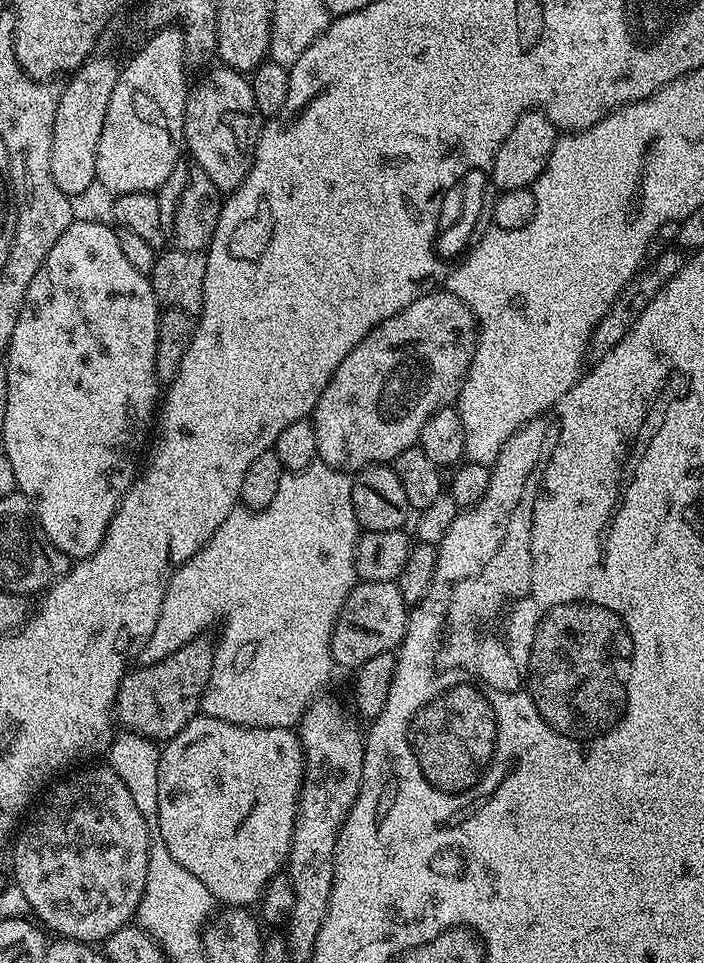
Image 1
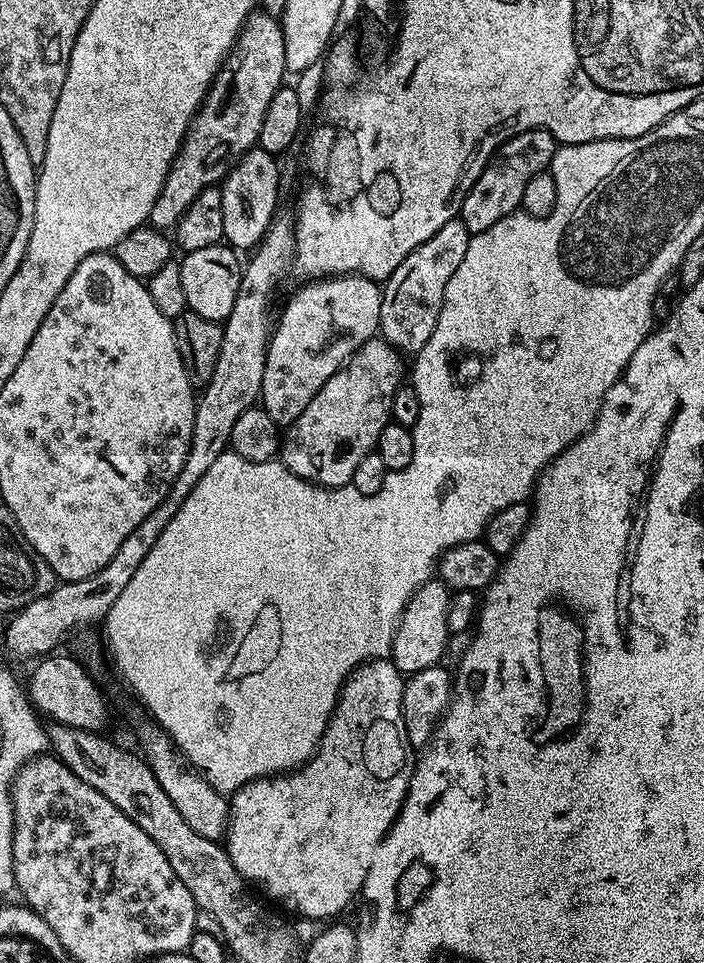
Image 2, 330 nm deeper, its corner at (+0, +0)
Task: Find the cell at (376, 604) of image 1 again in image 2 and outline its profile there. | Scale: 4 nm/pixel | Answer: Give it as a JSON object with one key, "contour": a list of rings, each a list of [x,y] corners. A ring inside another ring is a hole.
{"contour":[[[438,578],[426,583],[406,602],[404,613],[400,615],[394,630],[390,659],[399,672],[411,674],[418,670],[435,668],[441,663],[444,651],[448,648],[448,607],[452,601],[450,590]]]}

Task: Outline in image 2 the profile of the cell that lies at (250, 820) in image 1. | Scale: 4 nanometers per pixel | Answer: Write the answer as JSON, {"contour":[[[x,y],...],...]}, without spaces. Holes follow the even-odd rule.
{"contour":[[[390,658],[368,660],[365,664],[360,664],[350,673],[348,681],[341,686],[336,708],[332,711],[330,722],[322,734],[320,744],[316,747],[314,755],[307,762],[301,764],[298,770],[278,776],[269,776],[262,780],[255,780],[231,793],[228,805],[228,835],[226,837],[226,847],[230,862],[234,862],[238,874],[255,885],[269,901],[271,901],[270,899],[277,900],[281,904],[279,907],[285,913],[297,912],[298,915],[305,916],[308,920],[324,920],[320,922],[328,922],[333,918],[339,917],[336,915],[355,896],[357,899],[361,895],[366,882],[366,870],[370,868],[370,858],[374,858],[374,850],[378,850],[382,838],[386,838],[386,834],[392,829],[392,823],[398,818],[400,807],[404,805],[404,799],[408,793],[410,778],[412,777],[414,749],[411,742],[406,738],[406,726],[402,722],[402,690],[404,689],[405,679],[405,673],[399,672]]]}

